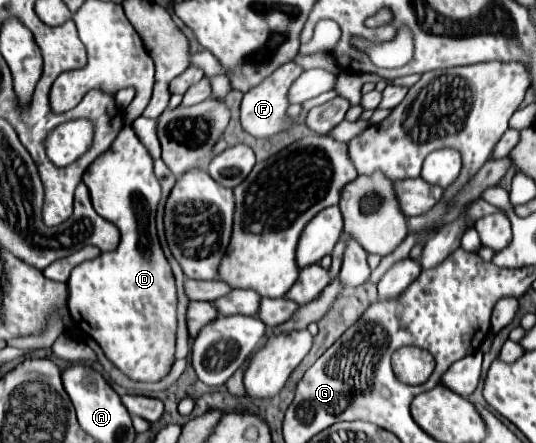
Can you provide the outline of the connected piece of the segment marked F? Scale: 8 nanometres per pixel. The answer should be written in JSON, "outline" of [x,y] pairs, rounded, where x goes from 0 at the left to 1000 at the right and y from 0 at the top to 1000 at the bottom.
{"outline":[[[535,142],[528,151],[521,151],[498,183],[491,183],[483,196],[472,196],[468,205],[457,210],[453,219],[453,233],[450,233],[450,287],[472,305],[472,309],[483,309],[483,314],[494,314],[494,309],[509,309],[524,296],[535,296],[535,291],[547,291],[550,278],[547,278],[547,264],[535,260],[535,242],[539,242],[539,196],[543,187],[565,165],[565,156],[554,147],[554,142]]]}

